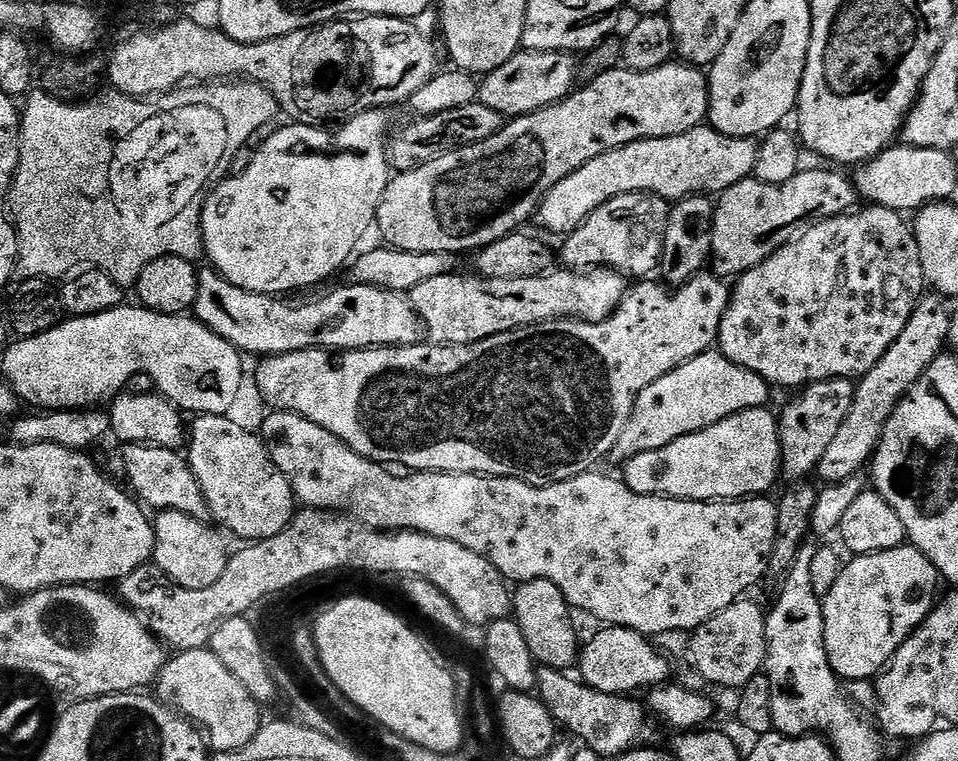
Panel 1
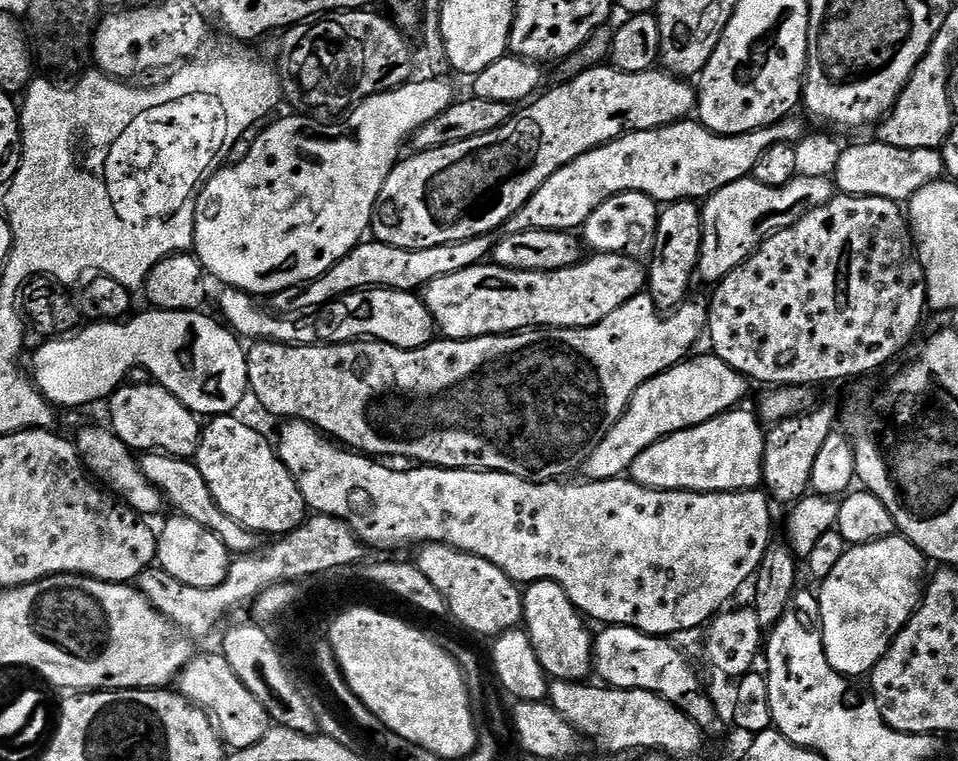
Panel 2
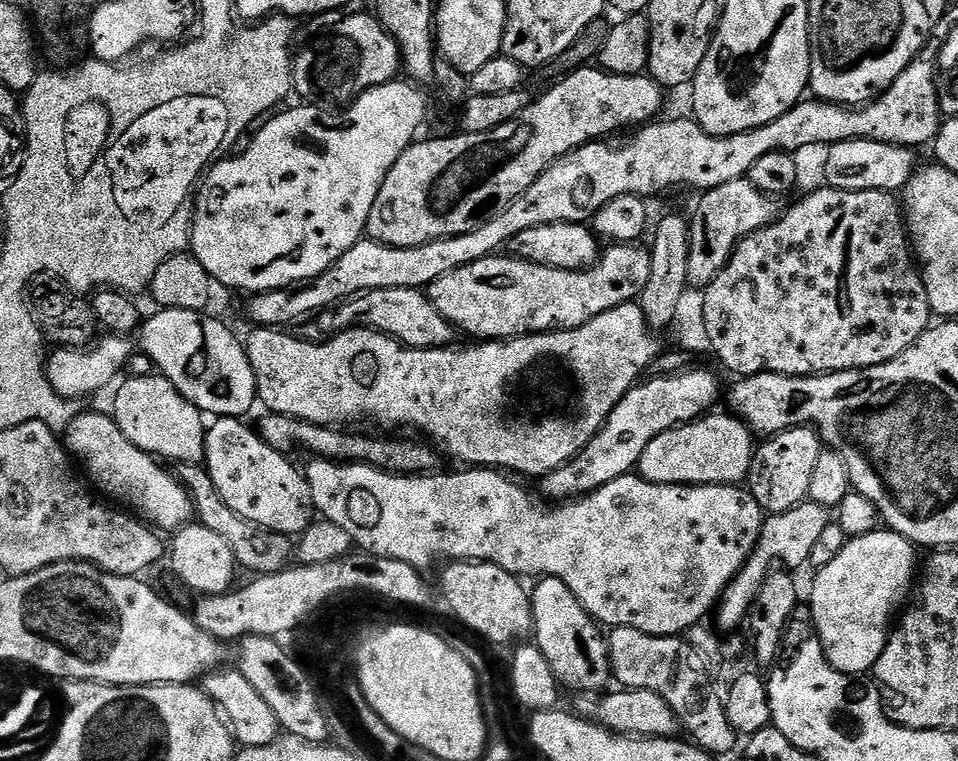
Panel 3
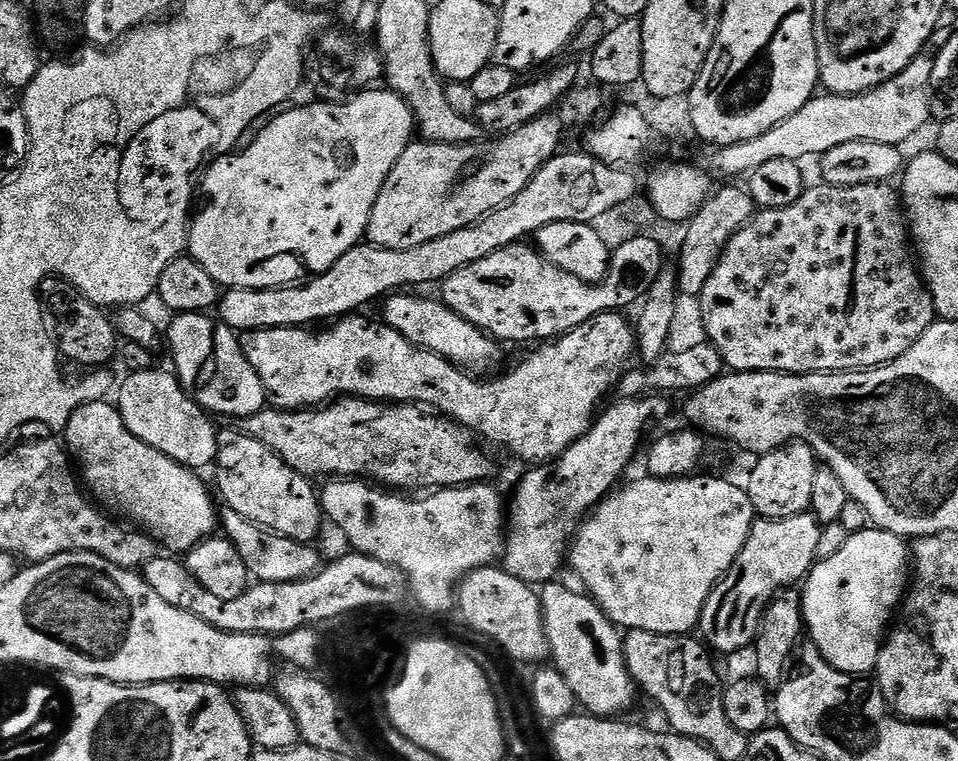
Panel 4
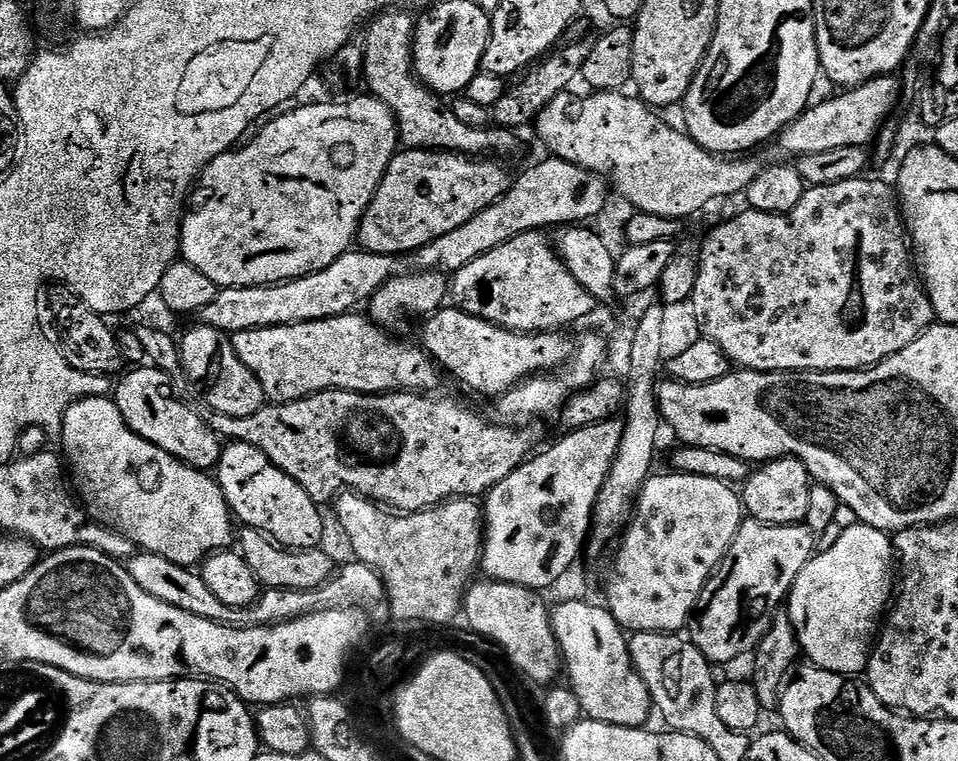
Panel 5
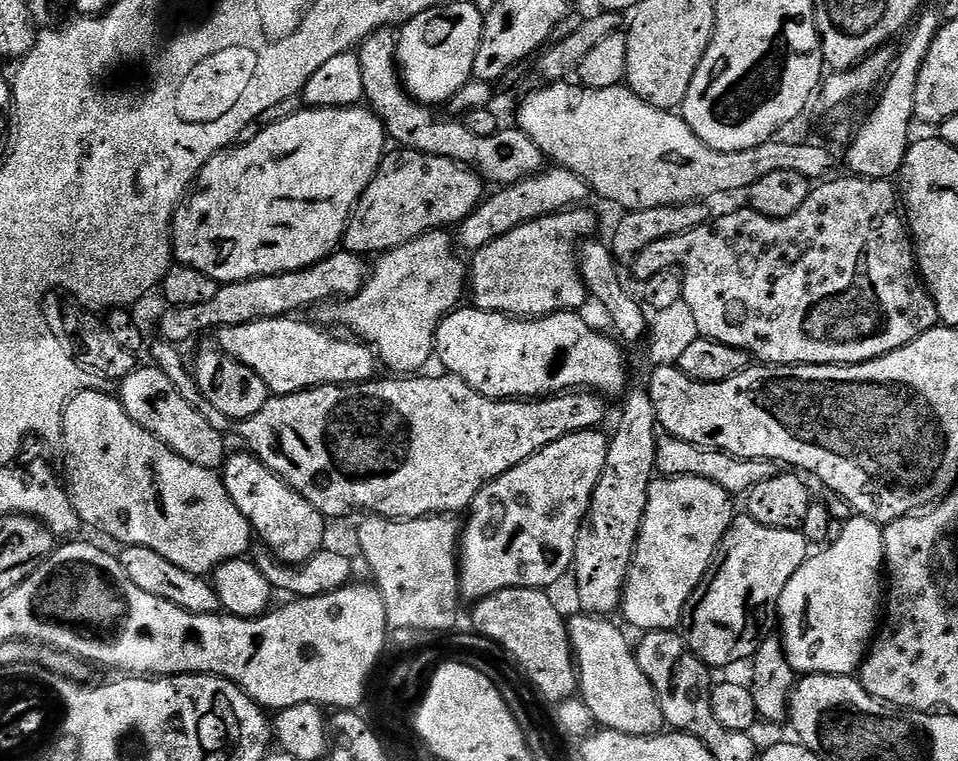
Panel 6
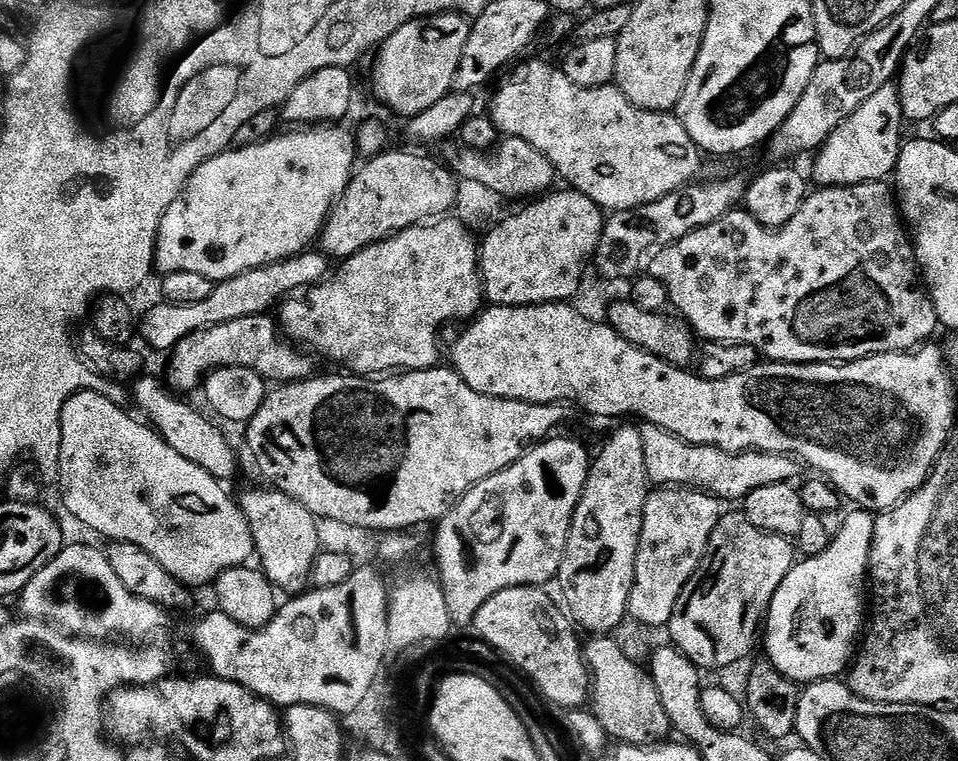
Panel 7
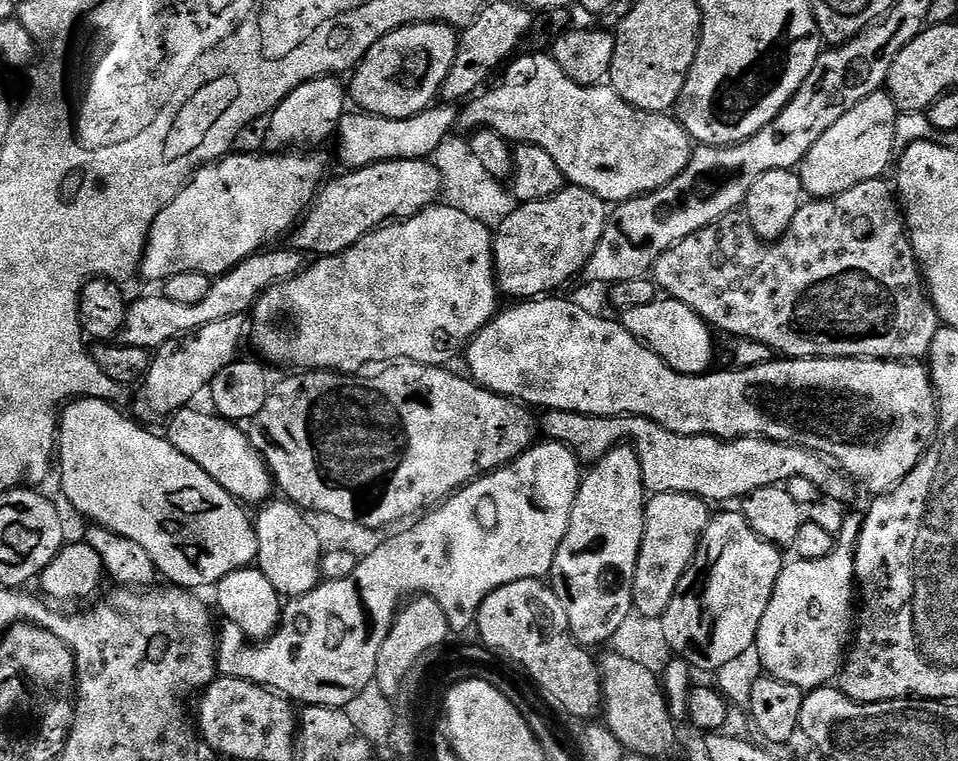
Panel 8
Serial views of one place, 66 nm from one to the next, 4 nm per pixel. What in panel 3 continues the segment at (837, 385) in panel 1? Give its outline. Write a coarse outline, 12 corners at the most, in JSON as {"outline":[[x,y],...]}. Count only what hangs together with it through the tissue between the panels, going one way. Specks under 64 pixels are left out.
{"outline":[[811,426],[769,436],[746,487],[768,516],[809,503]]}

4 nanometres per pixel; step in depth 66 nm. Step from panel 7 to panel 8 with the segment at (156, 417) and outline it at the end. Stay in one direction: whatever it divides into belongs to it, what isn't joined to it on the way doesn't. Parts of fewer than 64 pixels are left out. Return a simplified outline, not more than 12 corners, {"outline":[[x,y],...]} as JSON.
{"outline":[[196,406],[167,439],[245,505],[274,492],[249,433]]}

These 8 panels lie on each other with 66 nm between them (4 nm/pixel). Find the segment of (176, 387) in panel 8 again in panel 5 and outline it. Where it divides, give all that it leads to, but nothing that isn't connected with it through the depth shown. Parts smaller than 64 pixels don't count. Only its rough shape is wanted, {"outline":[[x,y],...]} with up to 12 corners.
{"outline":[[367,315],[231,333],[265,397],[437,391]]}

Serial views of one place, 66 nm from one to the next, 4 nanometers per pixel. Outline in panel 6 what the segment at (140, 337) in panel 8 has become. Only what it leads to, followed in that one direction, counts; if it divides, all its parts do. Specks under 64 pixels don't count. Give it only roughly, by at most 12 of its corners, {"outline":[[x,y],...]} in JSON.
{"outline":[[337,250],[297,272],[220,284],[202,306],[169,307],[159,335],[292,316],[354,297],[365,261]]}

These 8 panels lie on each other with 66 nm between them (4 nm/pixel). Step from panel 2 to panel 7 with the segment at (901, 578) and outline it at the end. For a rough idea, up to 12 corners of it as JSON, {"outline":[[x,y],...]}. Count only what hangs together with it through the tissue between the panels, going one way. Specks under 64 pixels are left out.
{"outline":[[873,513],[782,578],[762,636],[797,682],[849,671]]}

